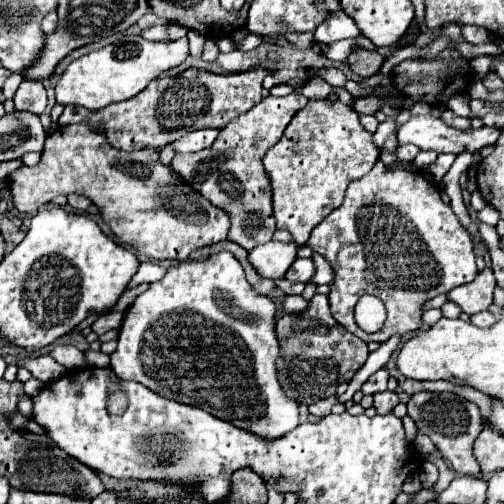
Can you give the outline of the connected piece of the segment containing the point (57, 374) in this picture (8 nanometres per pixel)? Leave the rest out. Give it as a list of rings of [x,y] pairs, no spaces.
[[[40,355],[40,357],[24,357],[18,359],[18,367],[28,369],[36,379],[44,381],[44,383],[52,383],[56,379],[60,379],[66,369],[64,365],[60,365],[56,359],[52,359],[50,355]]]

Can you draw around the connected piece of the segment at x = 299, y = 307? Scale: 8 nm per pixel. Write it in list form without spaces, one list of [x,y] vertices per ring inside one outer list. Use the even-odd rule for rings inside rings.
[[[290,295],[284,297],[284,311],[286,313],[300,313],[308,307],[308,301],[302,295]]]

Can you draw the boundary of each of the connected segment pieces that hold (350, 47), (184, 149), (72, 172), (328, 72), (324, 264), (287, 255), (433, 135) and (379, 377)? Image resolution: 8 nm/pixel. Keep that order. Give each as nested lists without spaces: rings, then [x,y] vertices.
[[[356,37],[332,43],[324,55],[330,57],[330,59],[334,59],[334,61],[346,61],[348,53],[352,53],[354,49],[358,49],[358,45],[356,45]]]
[[[200,129],[200,131],[194,131],[194,133],[188,133],[184,135],[182,139],[174,141],[172,147],[176,153],[190,153],[190,151],[200,151],[204,147],[210,147],[216,139],[218,131],[216,129]]]
[[[68,125],[54,129],[44,145],[42,159],[34,167],[20,167],[8,177],[12,203],[22,213],[36,213],[42,209],[42,205],[50,203],[56,195],[70,195],[78,193],[94,201],[94,205],[100,207],[104,223],[108,221],[114,235],[132,245],[138,253],[150,257],[150,259],[176,259],[186,261],[188,255],[194,249],[214,245],[218,241],[224,241],[230,229],[228,215],[208,203],[200,193],[192,191],[188,183],[184,183],[178,175],[170,171],[168,165],[160,165],[158,151],[156,149],[140,149],[140,151],[118,151],[110,147],[110,143],[96,131],[92,131],[88,125]]]
[[[336,67],[320,69],[320,71],[314,73],[314,75],[320,77],[320,79],[324,79],[324,81],[328,81],[328,83],[334,85],[334,87],[344,87],[344,83],[346,83],[346,75],[342,73],[342,69],[336,69]]]
[[[312,253],[312,261],[316,263],[316,275],[312,277],[316,285],[322,285],[322,283],[332,283],[334,281],[334,269],[330,265],[330,261],[326,257],[322,257],[320,253]]]
[[[270,241],[264,245],[254,247],[248,253],[248,261],[256,269],[260,277],[266,279],[282,279],[290,265],[294,263],[298,253],[296,243],[280,243],[280,241]]]
[[[418,115],[410,117],[398,129],[398,143],[414,143],[422,151],[436,151],[436,153],[462,153],[462,151],[480,151],[482,147],[496,143],[500,129],[496,127],[482,127],[474,129],[472,133],[458,131],[448,127],[442,119],[434,115]]]
[[[378,369],[364,385],[362,385],[362,393],[364,395],[374,395],[374,393],[380,393],[384,391],[388,385],[388,371],[386,369]]]

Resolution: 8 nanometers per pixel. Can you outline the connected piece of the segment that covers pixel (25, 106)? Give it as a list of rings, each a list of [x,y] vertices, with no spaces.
[[[24,77],[14,95],[14,105],[18,111],[30,111],[42,115],[46,109],[46,89],[42,81],[32,81]]]

